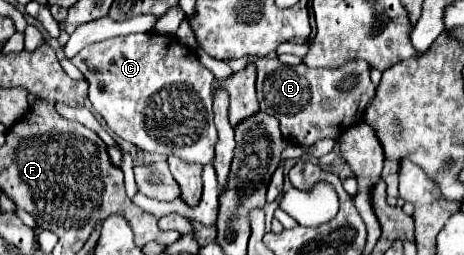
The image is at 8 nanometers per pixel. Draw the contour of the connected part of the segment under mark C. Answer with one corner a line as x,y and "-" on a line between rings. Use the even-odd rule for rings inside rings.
150,32
106,38
80,50
72,64
88,80
92,106
116,136
146,152
174,154
198,164
212,162
216,146
212,112
214,76
174,36

